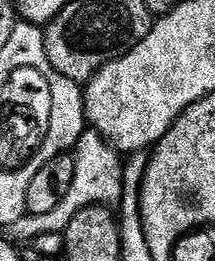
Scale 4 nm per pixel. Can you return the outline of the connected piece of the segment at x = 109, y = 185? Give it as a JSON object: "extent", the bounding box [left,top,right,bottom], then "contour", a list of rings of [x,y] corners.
{"extent":[23,130,125,238],"contour":[[[85,130],[81,137],[76,137],[75,147],[71,155],[75,158],[75,178],[71,182],[71,190],[67,190],[67,198],[51,210],[51,214],[32,216],[26,219],[23,229],[29,238],[36,238],[41,232],[64,233],[65,228],[84,208],[98,206],[117,206],[121,203],[121,195],[125,193],[125,164],[122,153],[110,146],[97,132]]]}

